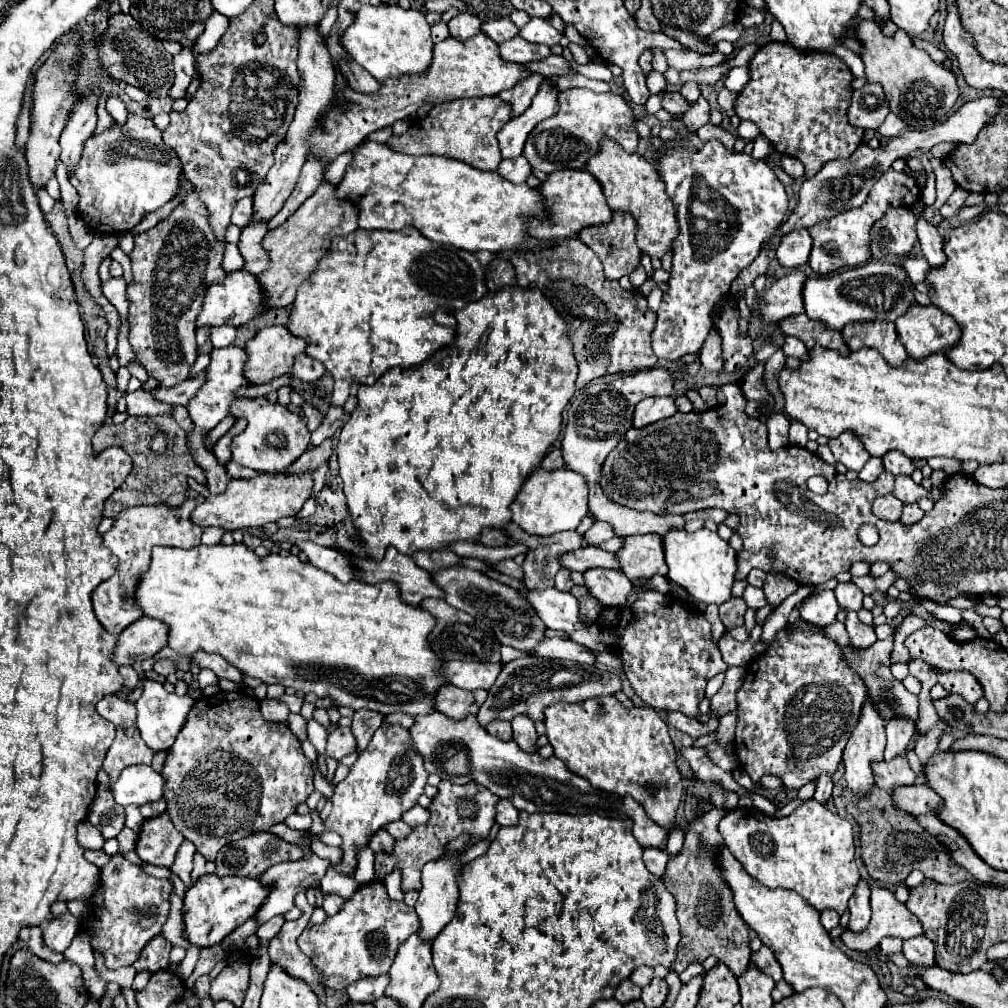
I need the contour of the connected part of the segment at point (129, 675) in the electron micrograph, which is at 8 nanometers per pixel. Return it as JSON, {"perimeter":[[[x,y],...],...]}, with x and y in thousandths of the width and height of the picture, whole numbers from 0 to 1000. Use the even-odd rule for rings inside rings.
{"perimeter":[[[119,662],[119,670],[123,672],[123,680],[129,684],[133,684],[139,676],[139,670],[133,666],[133,662]]]}

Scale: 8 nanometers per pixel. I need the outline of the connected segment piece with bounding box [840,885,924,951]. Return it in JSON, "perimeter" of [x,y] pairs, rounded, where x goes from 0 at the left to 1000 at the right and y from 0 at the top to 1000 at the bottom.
{"perimeter":[[[865,880],[863,888],[865,914],[854,926],[838,924],[834,929],[836,936],[845,942],[863,943],[871,939],[877,930],[905,932],[917,928],[915,916],[909,908],[903,908],[899,896],[893,896],[883,882]]]}

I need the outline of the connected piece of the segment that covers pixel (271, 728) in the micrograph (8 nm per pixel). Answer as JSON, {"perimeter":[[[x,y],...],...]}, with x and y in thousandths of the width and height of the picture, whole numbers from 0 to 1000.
{"perimeter":[[[218,686],[210,691],[198,691],[187,707],[187,715],[177,727],[173,741],[167,745],[161,769],[167,773],[163,793],[167,797],[165,807],[169,811],[161,807],[143,814],[135,836],[137,850],[157,860],[169,860],[173,856],[173,848],[183,834],[181,828],[190,834],[206,854],[212,854],[214,846],[224,836],[256,824],[266,824],[280,816],[288,807],[294,807],[294,801],[312,785],[312,763],[304,753],[298,735],[288,727],[286,719],[262,715],[256,693],[248,691],[244,686]]]}

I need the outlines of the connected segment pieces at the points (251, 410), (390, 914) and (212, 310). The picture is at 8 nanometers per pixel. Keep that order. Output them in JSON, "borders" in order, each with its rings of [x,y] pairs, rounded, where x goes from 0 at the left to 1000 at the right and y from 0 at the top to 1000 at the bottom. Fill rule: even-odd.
{"borders":[[[[240,394],[236,396],[236,400],[228,404],[228,410],[246,416],[246,424],[236,434],[232,434],[230,455],[256,469],[284,467],[284,463],[288,463],[308,441],[308,428],[304,424],[302,414],[288,410],[284,404],[276,400],[266,400],[262,394],[254,396]]],[[[367,874],[357,878],[331,910],[302,922],[296,930],[296,939],[319,963],[323,979],[341,983],[353,971],[385,965],[397,936],[411,924],[415,924],[415,908],[411,908],[411,900],[387,892],[379,874]]],[[[230,269],[220,281],[212,281],[204,289],[202,305],[194,316],[194,322],[242,322],[248,316],[264,311],[268,305],[264,305],[264,291],[260,289],[260,281],[256,281],[254,273],[248,273],[246,269]]]]}

